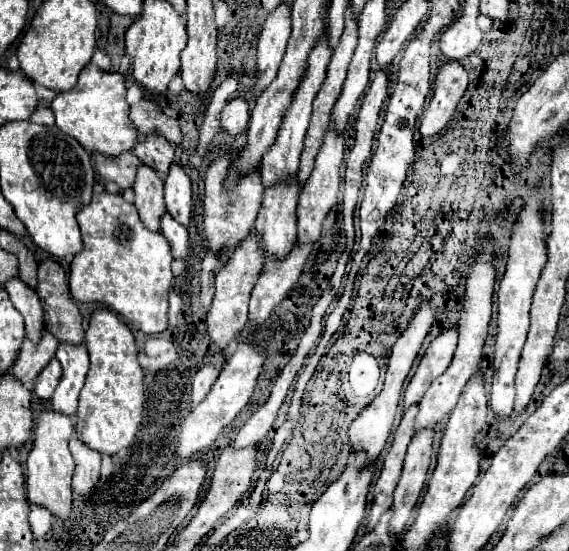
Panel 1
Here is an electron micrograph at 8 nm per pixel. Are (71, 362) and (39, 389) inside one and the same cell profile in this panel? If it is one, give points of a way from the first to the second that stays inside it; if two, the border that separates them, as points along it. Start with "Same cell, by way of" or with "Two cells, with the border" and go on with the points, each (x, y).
Two cells, with the border (49, 402), (53, 397), (54, 391), (56, 390), (56, 387), (58, 386), (58, 383), (60, 382), (63, 373), (62, 364), (55, 358)

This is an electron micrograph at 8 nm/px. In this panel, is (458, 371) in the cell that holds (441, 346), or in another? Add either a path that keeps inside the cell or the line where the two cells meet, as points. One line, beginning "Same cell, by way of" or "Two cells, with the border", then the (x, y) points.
Two cells, with the border (418, 407), (426, 391), (436, 380), (436, 377), (443, 375), (452, 364), (455, 350), (457, 349), (457, 328)

